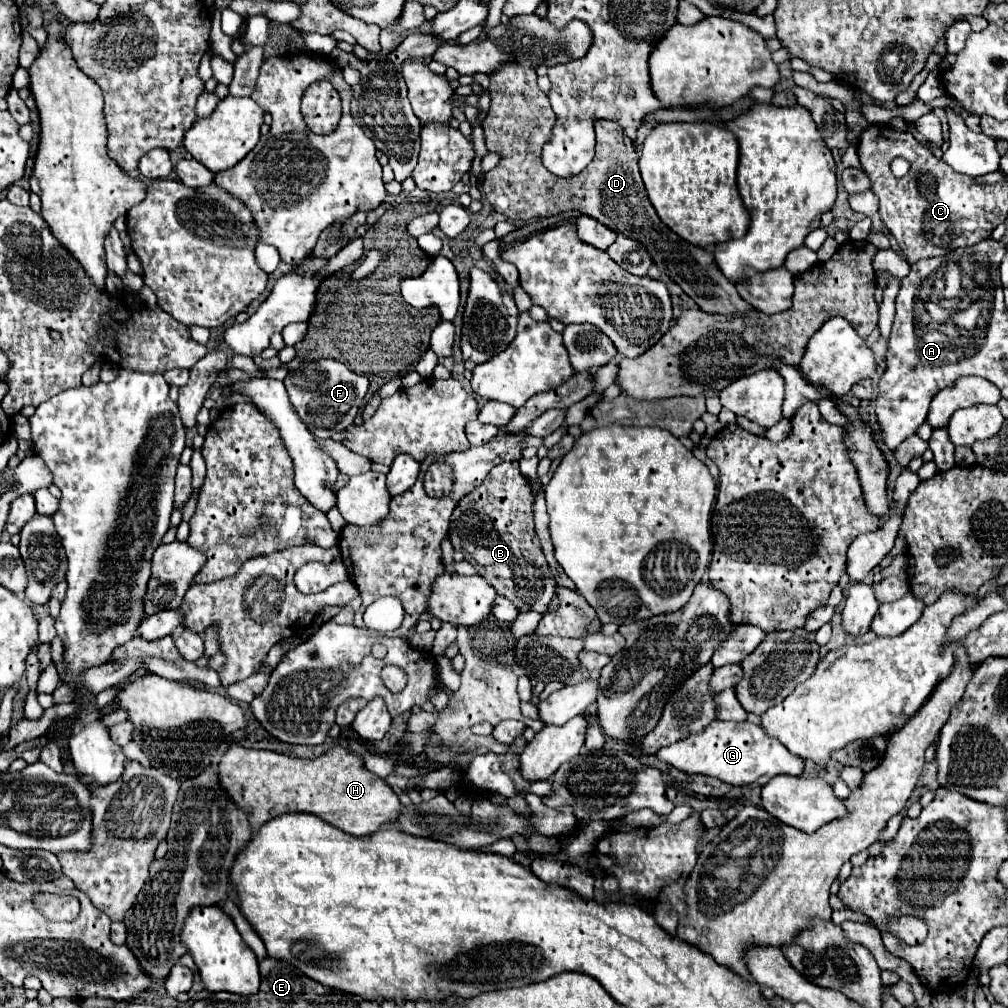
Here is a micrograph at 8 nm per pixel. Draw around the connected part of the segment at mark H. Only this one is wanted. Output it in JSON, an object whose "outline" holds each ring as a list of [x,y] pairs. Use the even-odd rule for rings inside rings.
{"outline":[[[231,744],[217,766],[217,776],[219,776],[219,784],[223,786],[223,790],[227,790],[231,802],[235,802],[241,810],[247,810],[247,818],[251,822],[253,834],[265,822],[273,820],[275,816],[305,812],[305,814],[323,818],[323,822],[343,830],[351,836],[369,836],[369,834],[377,832],[381,824],[393,822],[401,808],[397,794],[385,784],[385,780],[371,774],[365,768],[363,760],[359,756],[355,756],[353,752],[345,750],[343,746],[333,746],[323,756],[305,760],[305,758],[291,758],[291,756],[277,754],[277,752],[253,750],[253,748],[243,748],[239,744]]]}

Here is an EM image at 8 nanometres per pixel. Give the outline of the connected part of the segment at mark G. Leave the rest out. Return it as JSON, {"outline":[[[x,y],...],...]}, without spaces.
{"outline":[[[715,720],[701,734],[661,748],[655,758],[687,774],[713,776],[733,786],[765,786],[777,774],[801,776],[805,768],[803,758],[791,754],[777,738],[769,738],[761,726],[751,722]]]}

